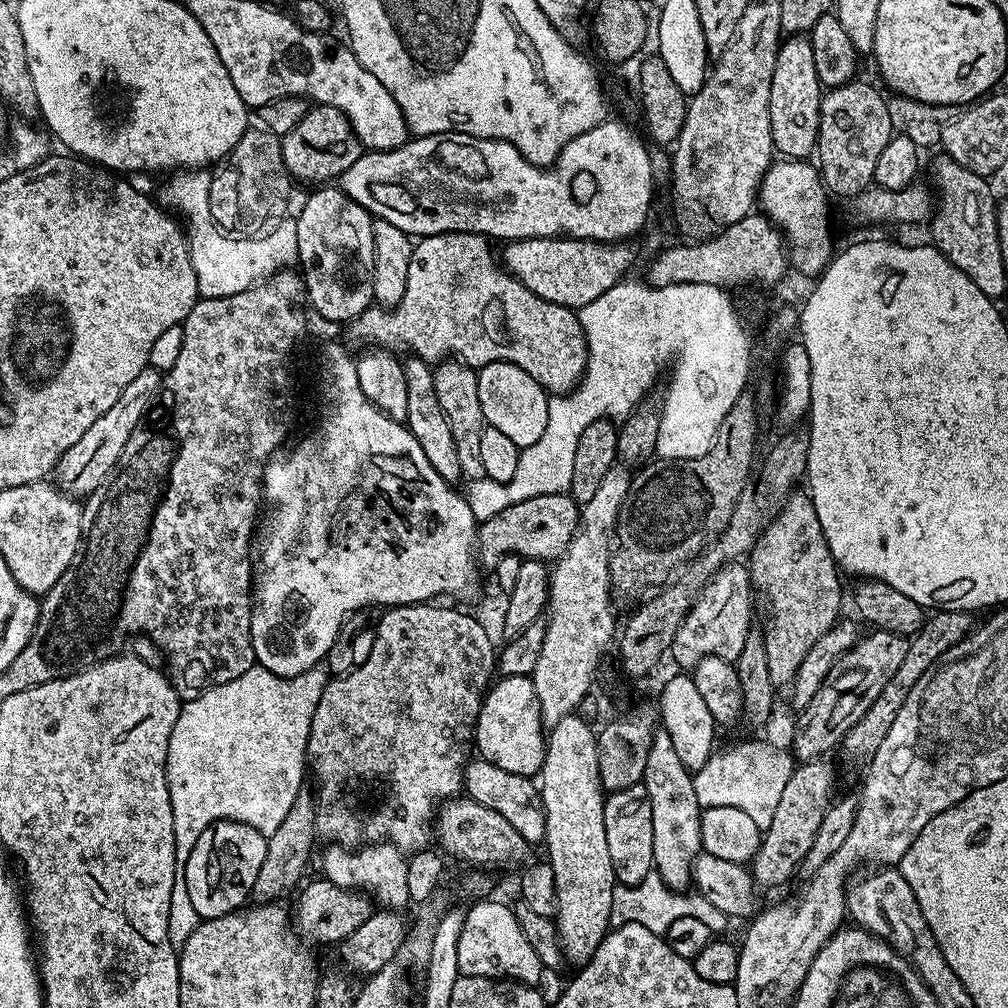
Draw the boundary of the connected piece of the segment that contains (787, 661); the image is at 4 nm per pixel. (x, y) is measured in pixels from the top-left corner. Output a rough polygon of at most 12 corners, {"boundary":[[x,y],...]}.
{"boundary":[[807,491],[750,559],[770,678],[788,686],[841,619],[841,569]]}

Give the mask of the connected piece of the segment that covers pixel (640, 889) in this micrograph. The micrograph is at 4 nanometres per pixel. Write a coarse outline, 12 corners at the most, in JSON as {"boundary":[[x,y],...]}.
{"boundary":[[653,870],[612,889],[610,926],[637,922],[665,935],[678,918],[723,935],[730,918]]}

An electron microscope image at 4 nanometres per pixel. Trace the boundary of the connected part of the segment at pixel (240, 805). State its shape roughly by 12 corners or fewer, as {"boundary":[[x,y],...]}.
{"boundary":[[254,666],[183,701],[176,867],[218,820],[265,838],[305,787],[330,679]]}

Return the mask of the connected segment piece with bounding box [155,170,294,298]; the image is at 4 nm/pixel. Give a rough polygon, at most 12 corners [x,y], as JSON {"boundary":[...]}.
{"boundary":[[180,170],[155,199],[186,225],[199,295],[247,292],[293,249],[237,238],[210,214],[207,171]]}

